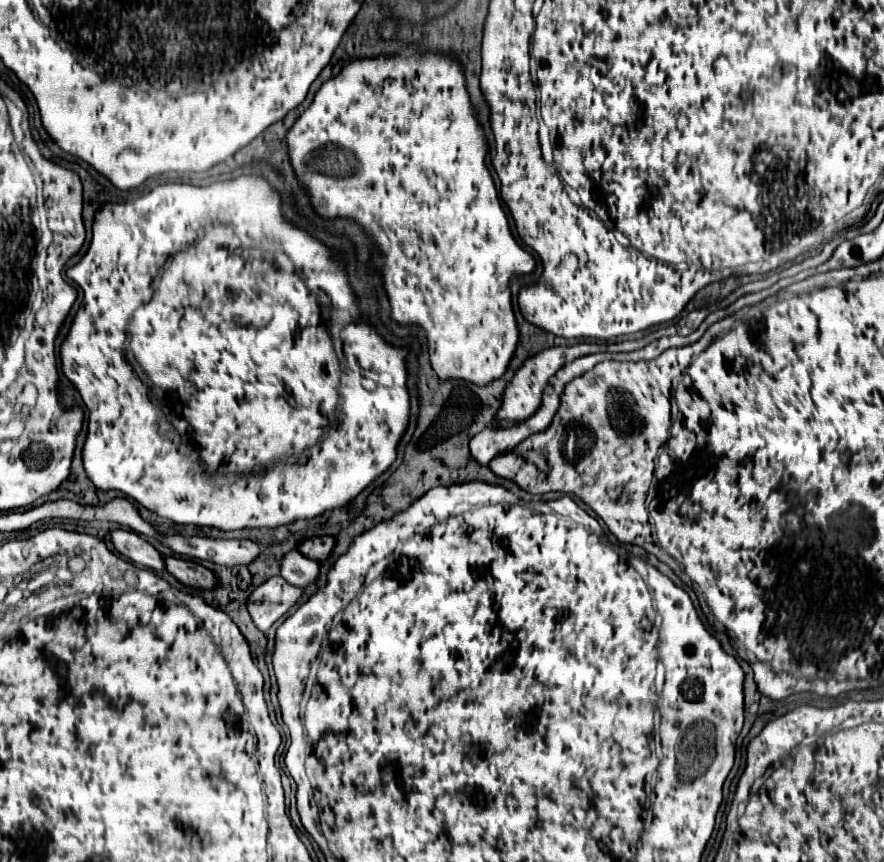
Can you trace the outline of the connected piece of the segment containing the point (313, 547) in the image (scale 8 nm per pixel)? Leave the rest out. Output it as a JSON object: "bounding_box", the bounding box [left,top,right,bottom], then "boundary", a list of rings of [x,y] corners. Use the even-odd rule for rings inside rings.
{"bounding_box":[299,537,335,561],"boundary":[[[313,537],[299,545],[299,551],[315,561],[325,561],[335,547],[335,537]]]}

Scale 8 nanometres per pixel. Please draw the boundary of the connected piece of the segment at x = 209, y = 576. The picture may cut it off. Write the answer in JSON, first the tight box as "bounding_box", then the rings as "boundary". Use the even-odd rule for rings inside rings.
{"bounding_box":[165,557,217,591],"boundary":[[[165,557],[165,563],[167,563],[167,571],[187,587],[201,591],[211,591],[217,587],[217,575],[211,569],[199,565],[197,561]]]}

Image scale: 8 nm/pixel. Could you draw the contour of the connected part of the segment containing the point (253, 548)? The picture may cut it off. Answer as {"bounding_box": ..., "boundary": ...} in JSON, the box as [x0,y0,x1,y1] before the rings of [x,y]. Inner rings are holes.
{"bounding_box":[161,537,259,565],"boundary":[[[161,537],[179,555],[189,555],[217,565],[249,565],[259,557],[259,545],[249,539],[209,539],[209,537]]]}

